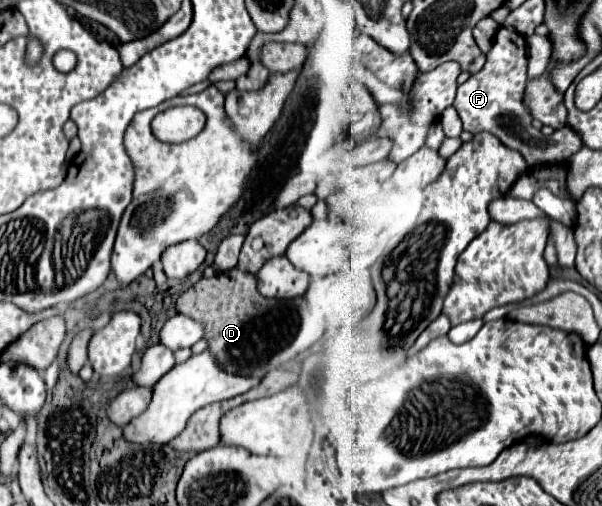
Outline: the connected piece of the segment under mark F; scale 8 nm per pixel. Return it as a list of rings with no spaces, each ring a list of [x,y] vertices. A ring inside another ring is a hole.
[[[499,29],[495,35],[495,43],[491,47],[491,51],[487,53],[487,63],[483,65],[483,69],[475,75],[471,75],[463,85],[457,87],[457,97],[453,101],[453,107],[457,109],[461,121],[463,121],[463,129],[469,133],[479,133],[479,131],[491,131],[497,133],[497,137],[501,137],[501,141],[505,141],[509,147],[521,151],[521,155],[525,157],[527,165],[541,165],[541,163],[551,163],[551,161],[567,161],[573,153],[577,153],[583,143],[581,137],[577,135],[577,131],[573,131],[569,125],[555,129],[553,135],[545,137],[541,135],[539,129],[535,129],[531,125],[531,117],[525,113],[525,107],[521,105],[523,101],[523,91],[525,91],[525,77],[527,77],[527,43],[525,37],[507,29]]]

